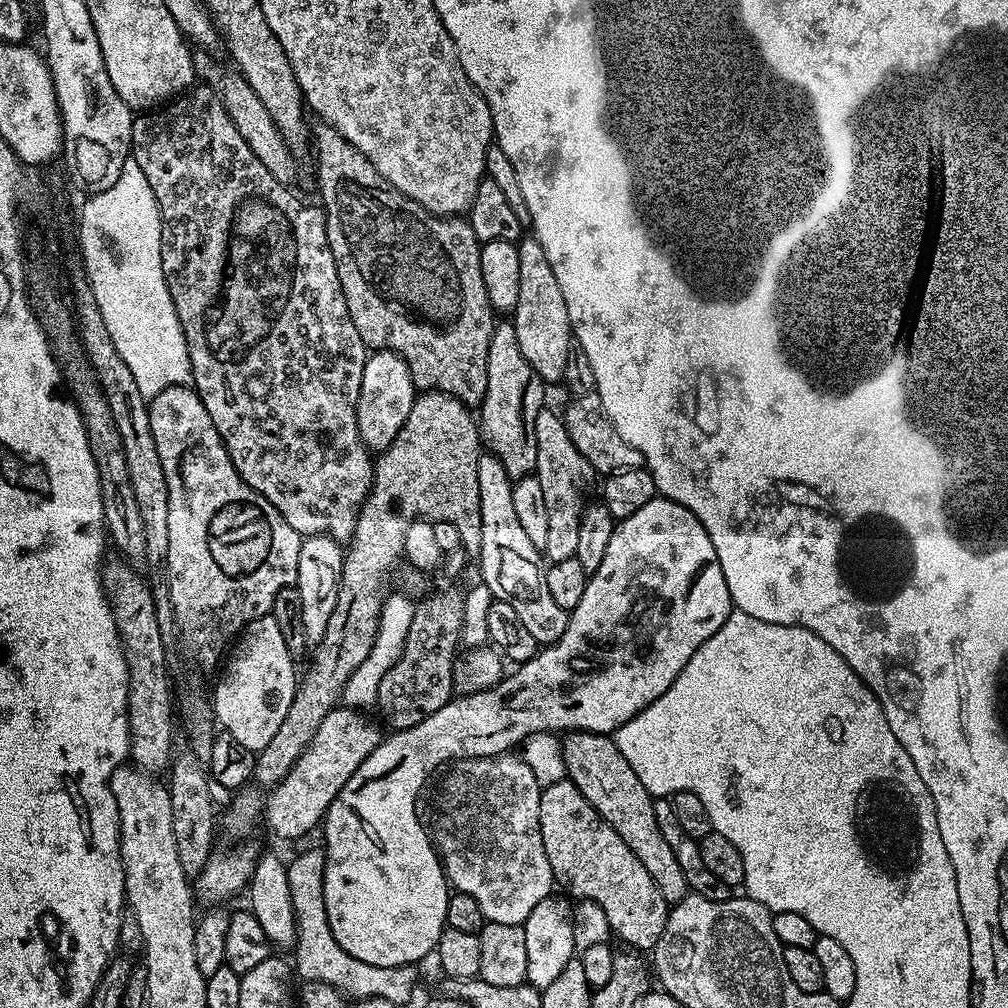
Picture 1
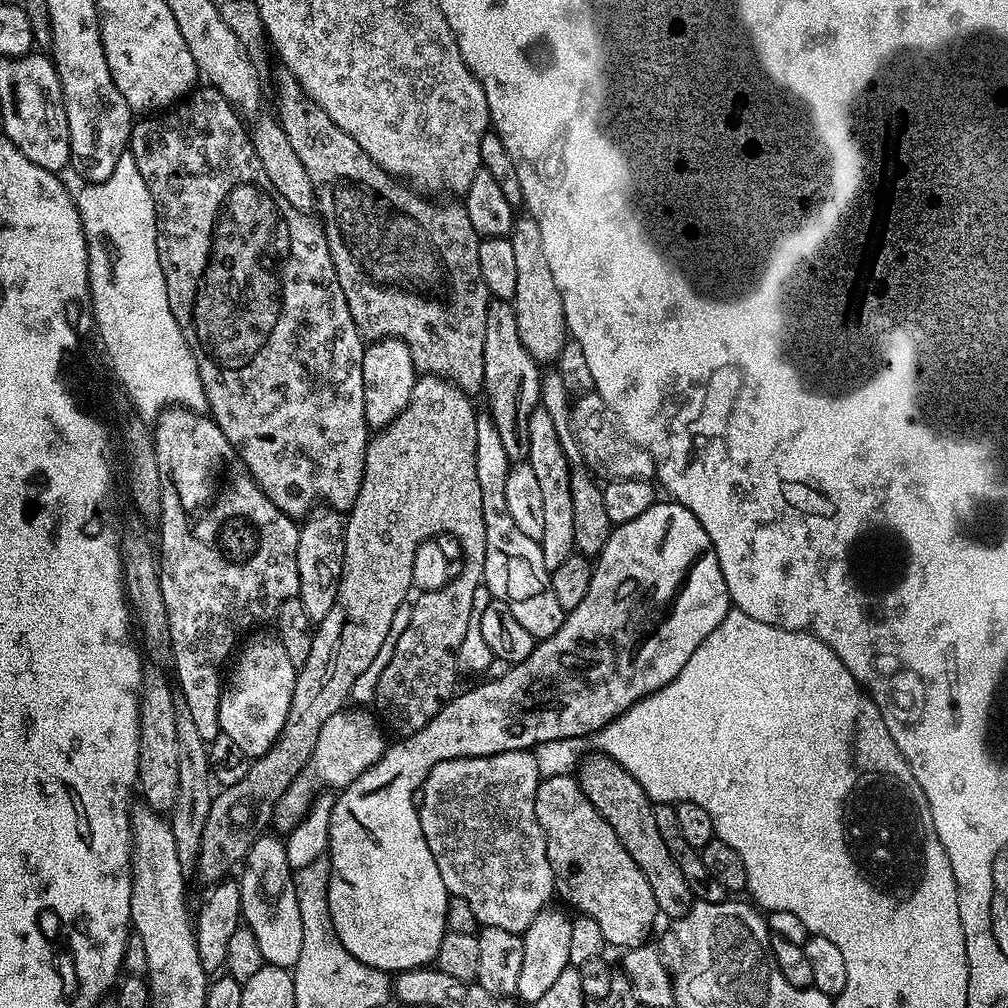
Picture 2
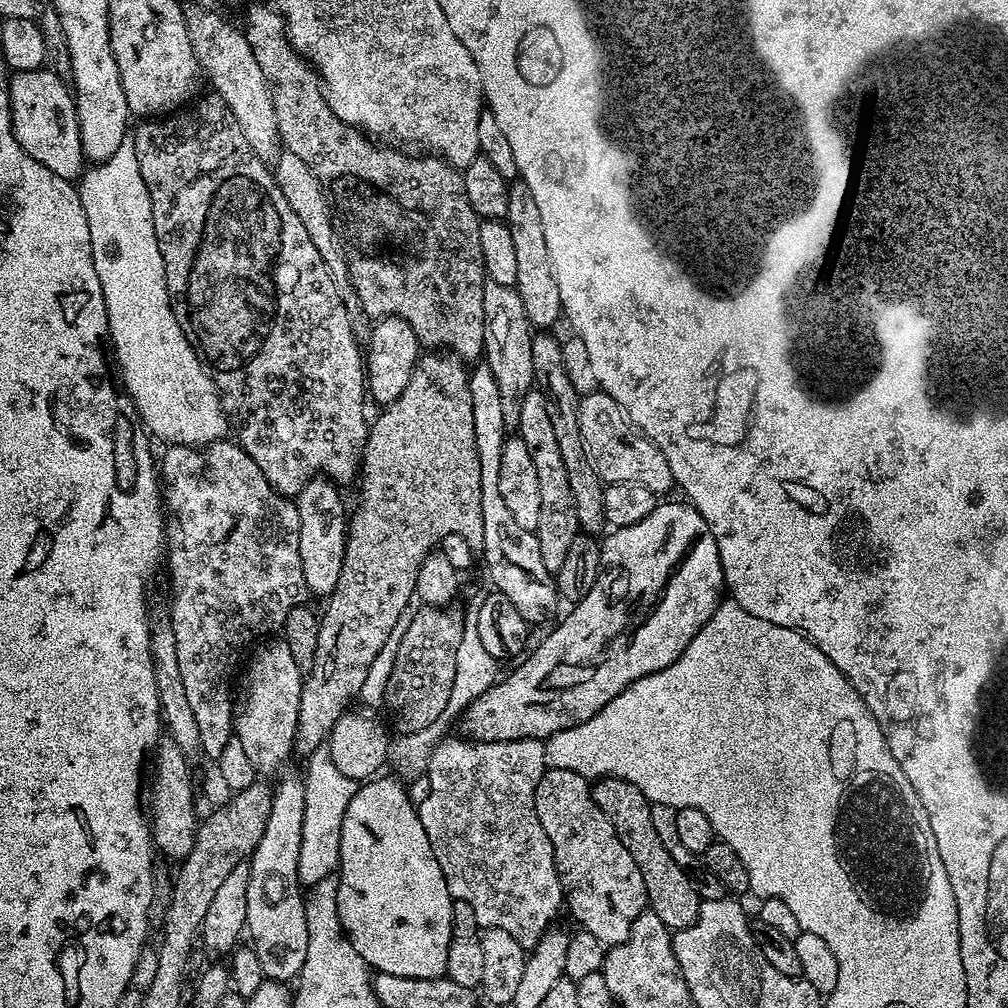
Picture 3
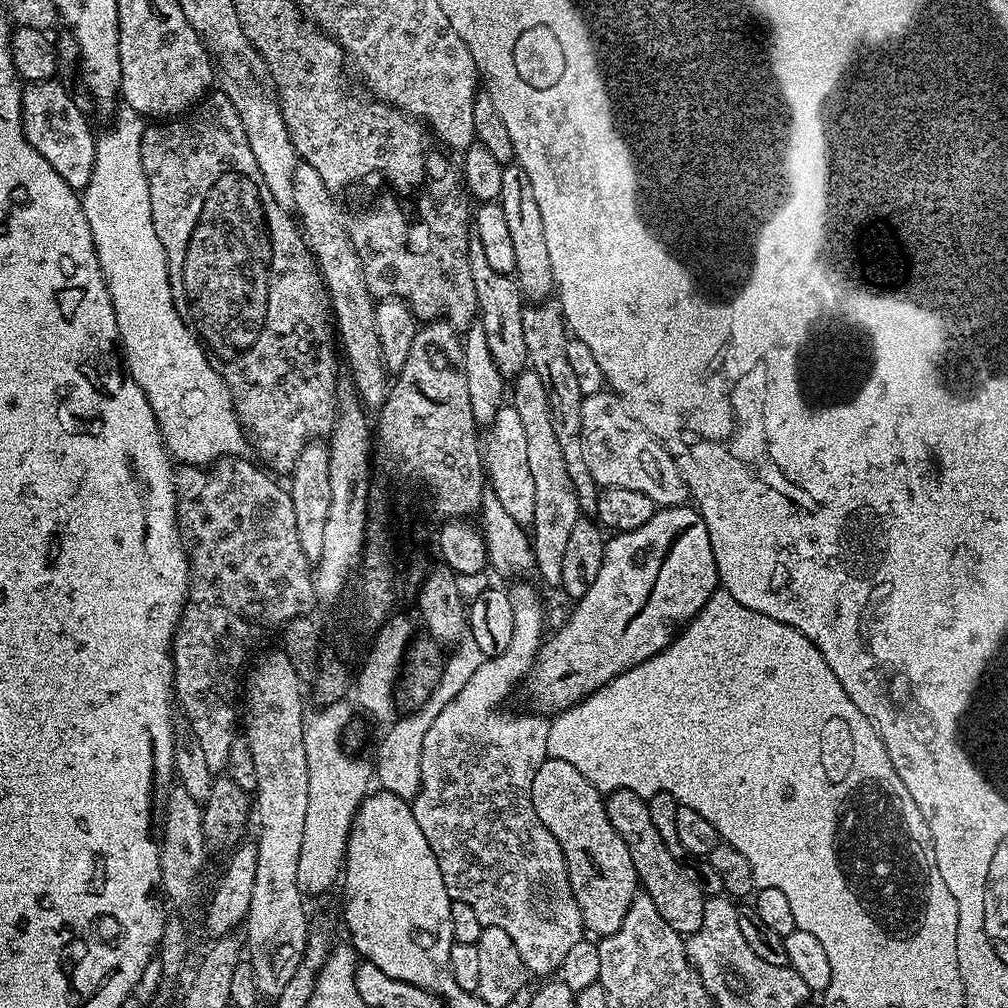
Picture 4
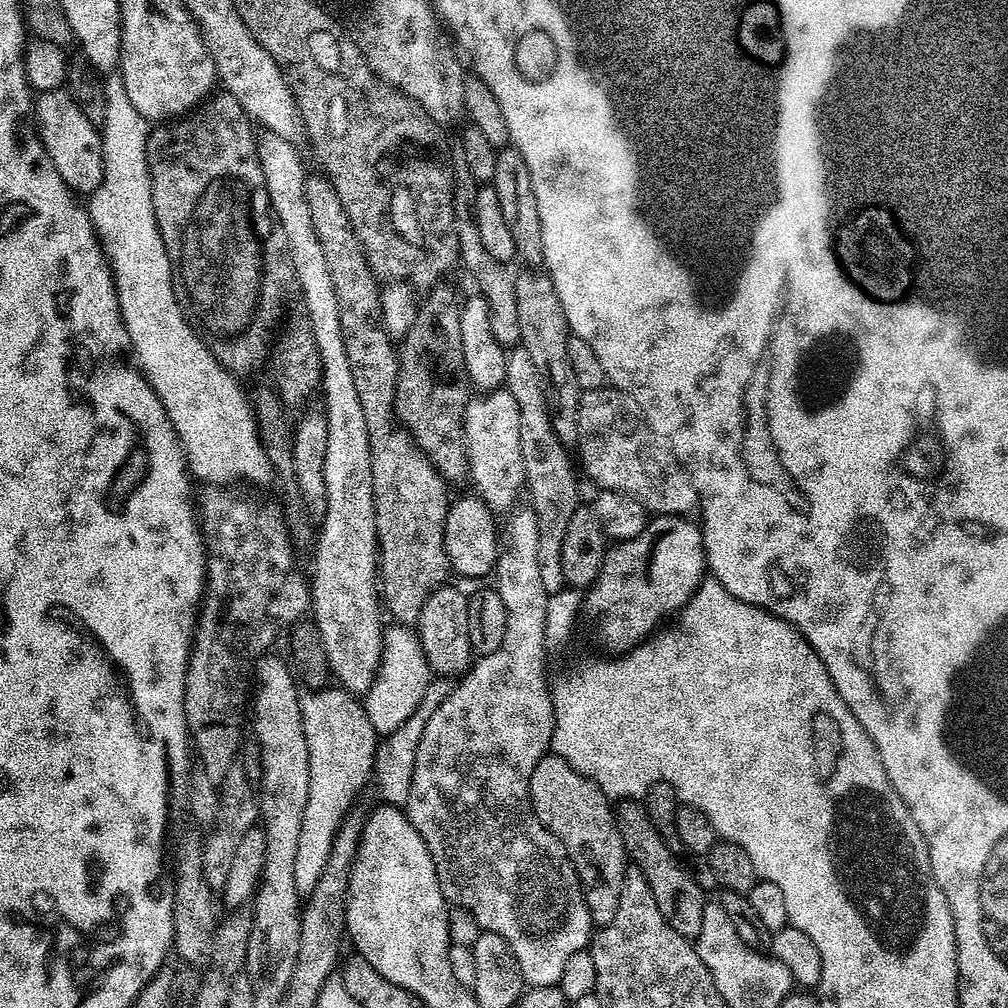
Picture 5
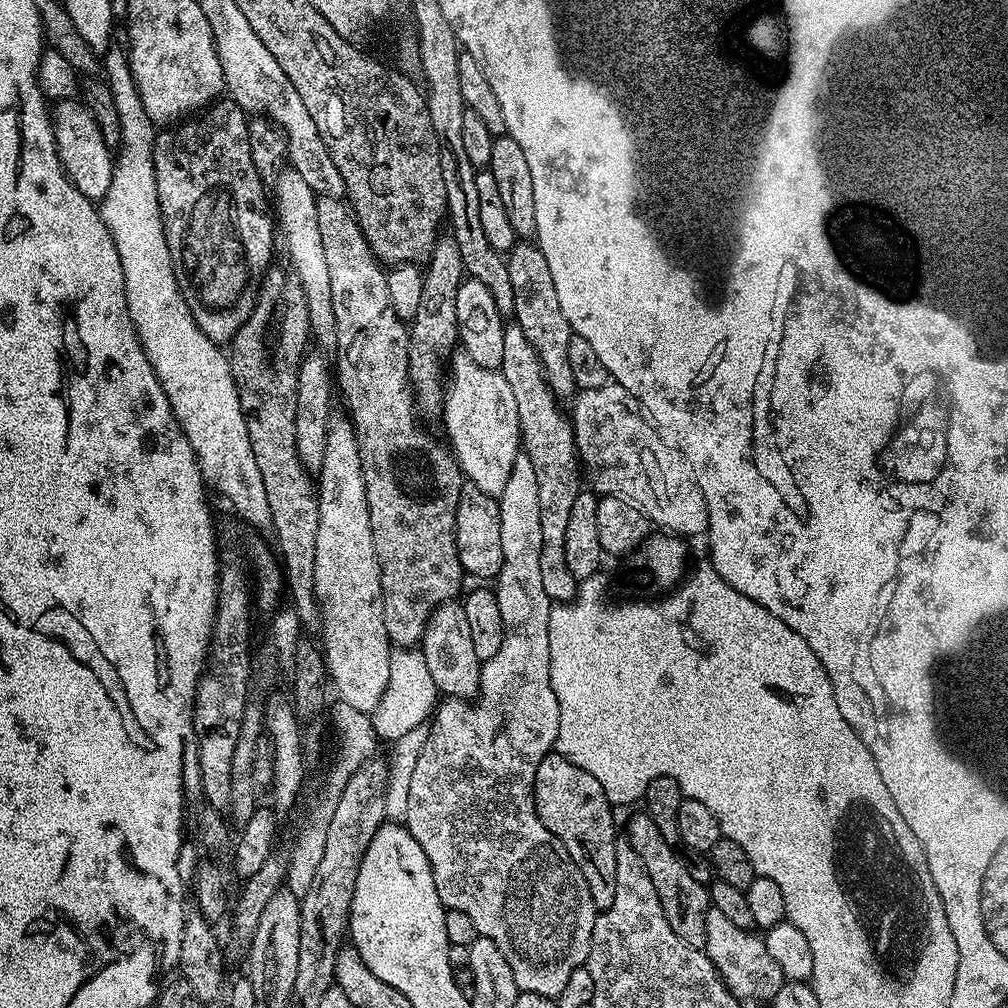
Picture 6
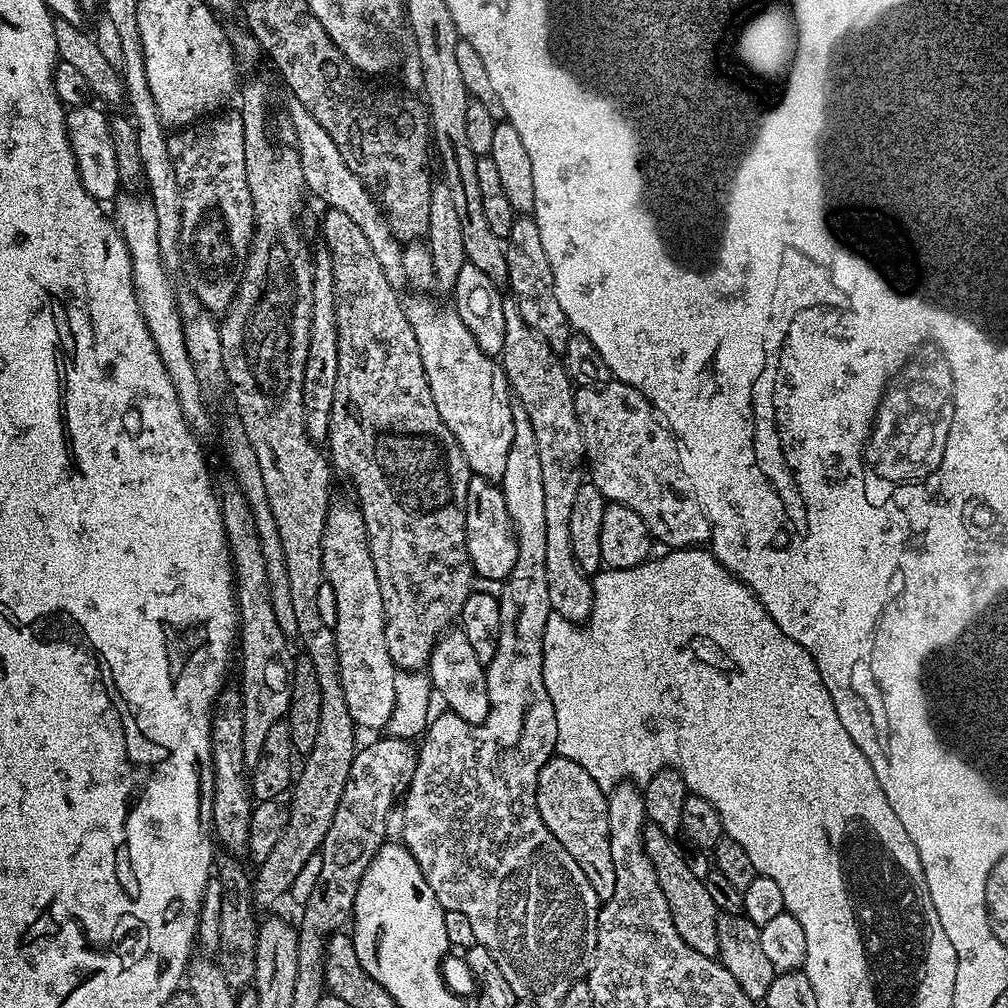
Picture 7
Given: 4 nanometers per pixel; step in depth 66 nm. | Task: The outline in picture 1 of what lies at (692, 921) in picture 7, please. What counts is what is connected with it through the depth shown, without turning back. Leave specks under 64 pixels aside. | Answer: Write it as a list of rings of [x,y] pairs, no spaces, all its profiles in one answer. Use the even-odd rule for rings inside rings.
[[[570,732],[563,737],[564,771],[567,779],[598,810],[598,814],[634,850],[634,858],[646,866],[646,874],[654,878],[654,886],[658,886],[658,894],[664,901],[678,904],[682,898],[690,895],[688,883],[682,874],[682,866],[678,866],[678,858],[674,858],[674,850],[662,838],[662,830],[658,830],[658,822],[654,818],[654,798],[638,782],[638,774],[630,770],[630,762],[622,758],[622,750],[618,750],[615,739],[603,732]]]

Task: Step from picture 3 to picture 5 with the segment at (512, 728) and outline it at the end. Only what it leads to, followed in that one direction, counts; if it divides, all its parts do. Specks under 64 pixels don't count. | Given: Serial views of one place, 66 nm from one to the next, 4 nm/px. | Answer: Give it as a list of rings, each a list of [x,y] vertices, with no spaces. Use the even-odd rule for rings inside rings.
[[[656,514],[642,534],[613,543],[605,551],[602,570],[583,597],[582,612],[592,619],[592,628],[602,647],[624,652],[653,635],[669,617],[686,607],[705,579],[701,525],[688,516]]]

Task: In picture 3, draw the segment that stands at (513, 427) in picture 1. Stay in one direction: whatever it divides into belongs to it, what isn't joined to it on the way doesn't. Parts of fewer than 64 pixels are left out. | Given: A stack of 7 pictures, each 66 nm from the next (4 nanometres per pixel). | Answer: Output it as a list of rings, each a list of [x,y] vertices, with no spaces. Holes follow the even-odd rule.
[[[485,279],[482,290],[482,314],[484,315],[483,363],[490,366],[494,378],[498,378],[498,390],[502,393],[502,414],[505,425],[520,423],[520,403],[534,388],[534,357],[531,342],[534,329],[526,318],[522,298],[513,286],[502,286],[502,282]]]

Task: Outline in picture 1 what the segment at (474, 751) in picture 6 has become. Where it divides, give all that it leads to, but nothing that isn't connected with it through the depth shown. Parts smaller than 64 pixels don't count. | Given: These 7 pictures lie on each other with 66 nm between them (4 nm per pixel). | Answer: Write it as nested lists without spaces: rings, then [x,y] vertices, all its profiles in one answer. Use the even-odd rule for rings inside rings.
[[[516,754],[465,758],[455,761],[448,770],[436,800],[436,821],[430,824],[432,843],[440,853],[444,875],[455,891],[470,894],[470,898],[478,902],[487,923],[523,926],[534,906],[554,892],[538,822],[542,786],[530,766]]]

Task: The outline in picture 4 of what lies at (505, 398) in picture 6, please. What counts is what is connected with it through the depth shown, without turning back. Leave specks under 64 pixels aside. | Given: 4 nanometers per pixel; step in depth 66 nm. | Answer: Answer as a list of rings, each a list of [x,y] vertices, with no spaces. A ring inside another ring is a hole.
[[[505,406],[487,425],[488,436],[482,440],[482,455],[487,487],[502,502],[506,514],[514,518],[514,522],[525,526],[531,525],[534,518],[534,477],[530,474],[530,462],[526,455],[526,433],[522,427],[522,418],[518,418],[518,410]]]

